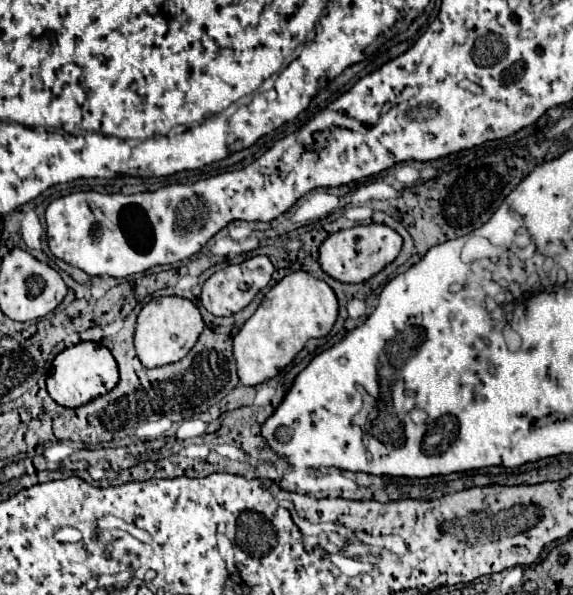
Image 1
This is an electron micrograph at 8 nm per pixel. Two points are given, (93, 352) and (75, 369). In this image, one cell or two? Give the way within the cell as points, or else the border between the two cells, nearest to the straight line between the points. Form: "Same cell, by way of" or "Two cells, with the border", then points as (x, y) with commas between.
Same cell, by way of (83, 362)

